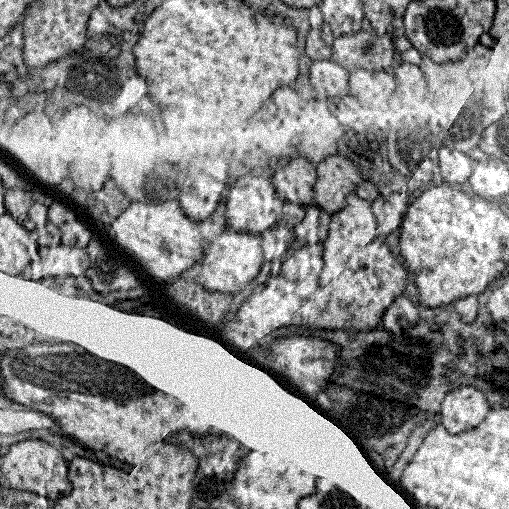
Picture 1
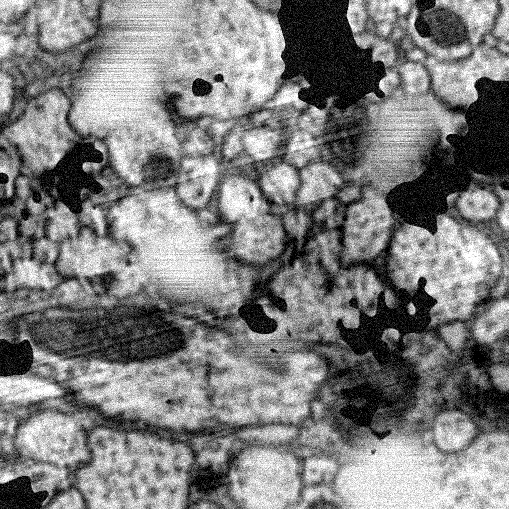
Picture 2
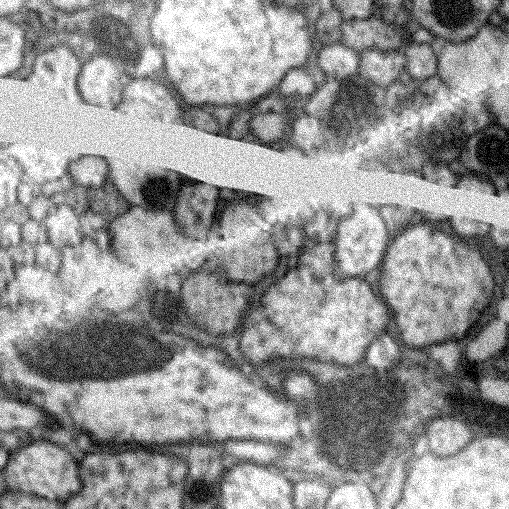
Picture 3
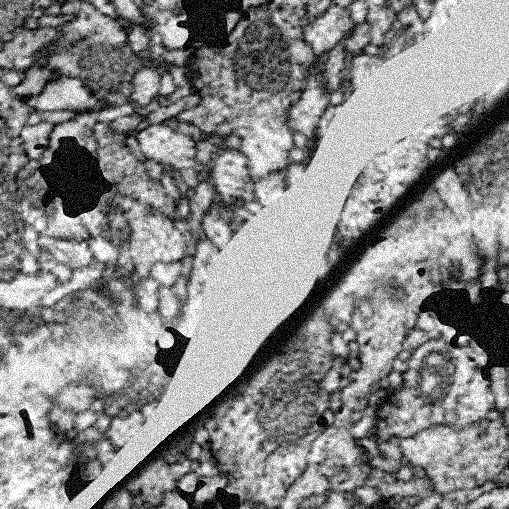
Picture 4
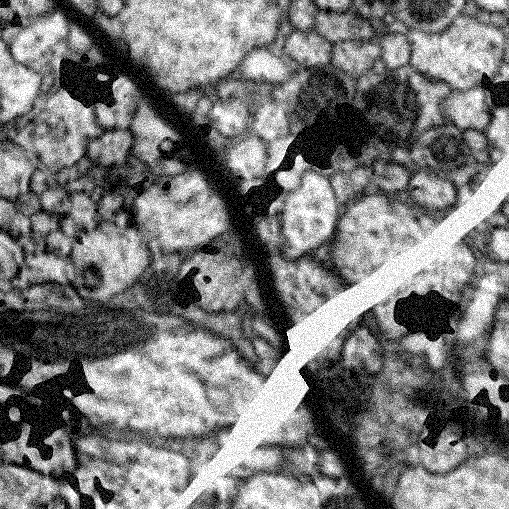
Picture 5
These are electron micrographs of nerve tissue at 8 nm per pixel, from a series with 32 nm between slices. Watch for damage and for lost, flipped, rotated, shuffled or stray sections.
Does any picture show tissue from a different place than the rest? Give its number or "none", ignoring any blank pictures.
4

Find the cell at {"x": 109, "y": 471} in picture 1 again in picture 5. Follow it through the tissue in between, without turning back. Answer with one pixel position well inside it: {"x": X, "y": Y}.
{"x": 129, "y": 496}

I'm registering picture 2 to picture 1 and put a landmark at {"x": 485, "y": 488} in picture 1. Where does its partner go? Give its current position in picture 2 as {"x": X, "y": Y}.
{"x": 476, "y": 508}

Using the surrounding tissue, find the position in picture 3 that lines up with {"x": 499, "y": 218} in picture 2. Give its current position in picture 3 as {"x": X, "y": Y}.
{"x": 493, "y": 234}

